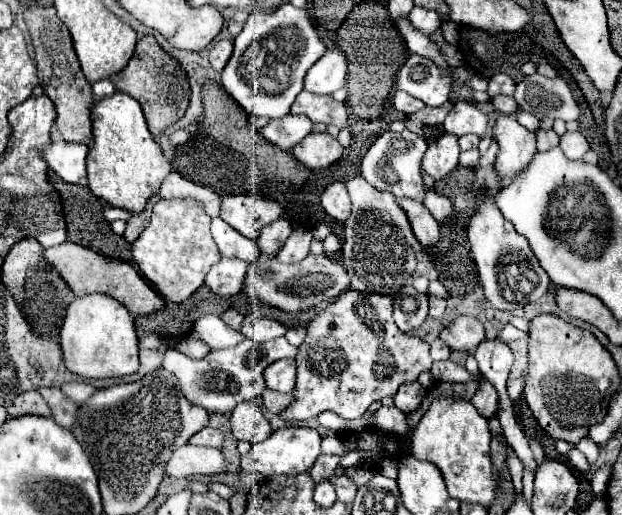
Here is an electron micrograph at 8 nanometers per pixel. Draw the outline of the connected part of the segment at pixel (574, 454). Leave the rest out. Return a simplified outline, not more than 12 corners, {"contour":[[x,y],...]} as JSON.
{"contour":[[577,448],[567,454],[572,467],[585,472],[590,470],[587,458]]}

